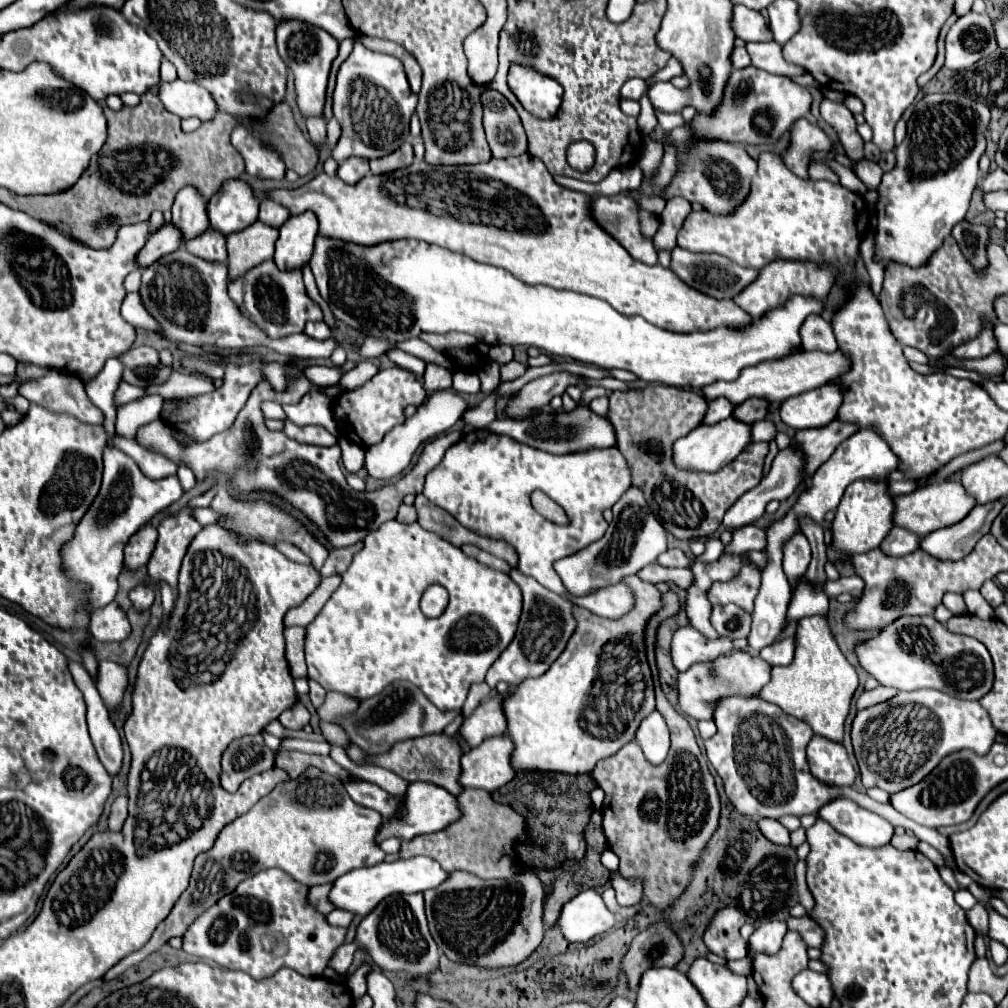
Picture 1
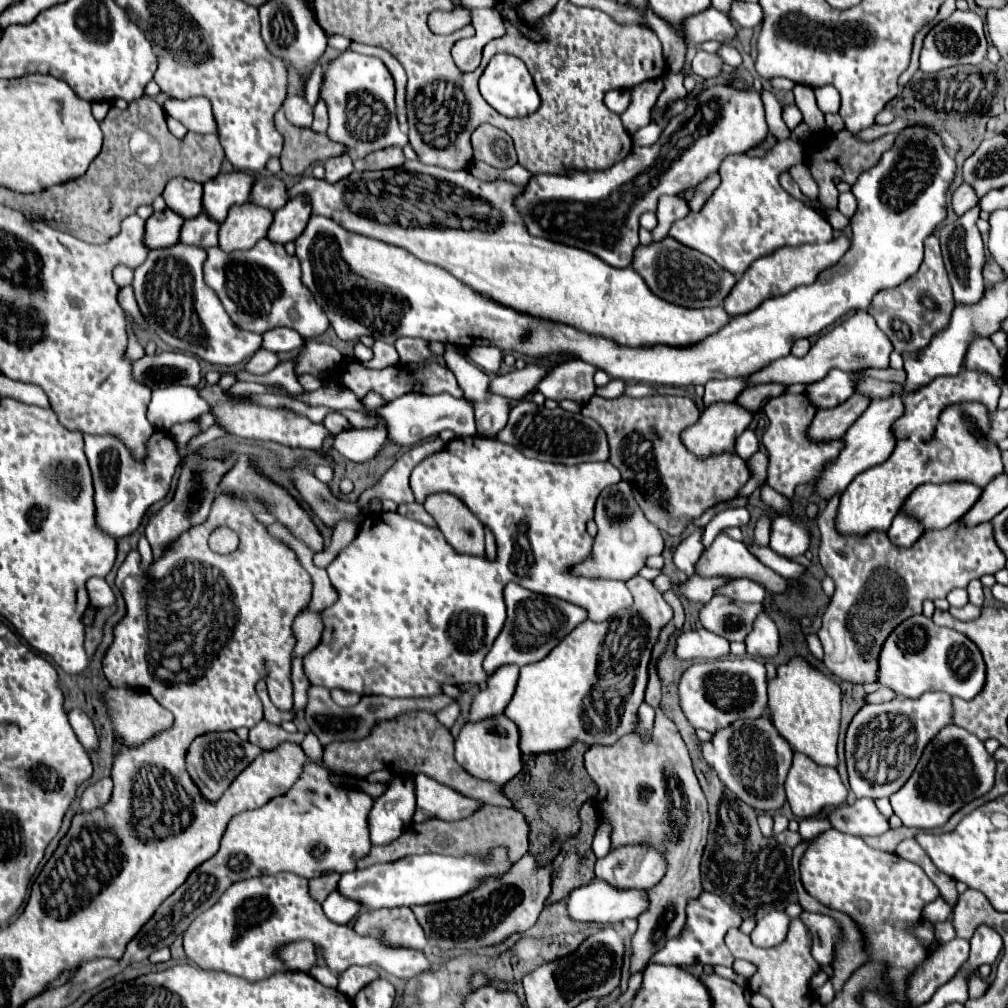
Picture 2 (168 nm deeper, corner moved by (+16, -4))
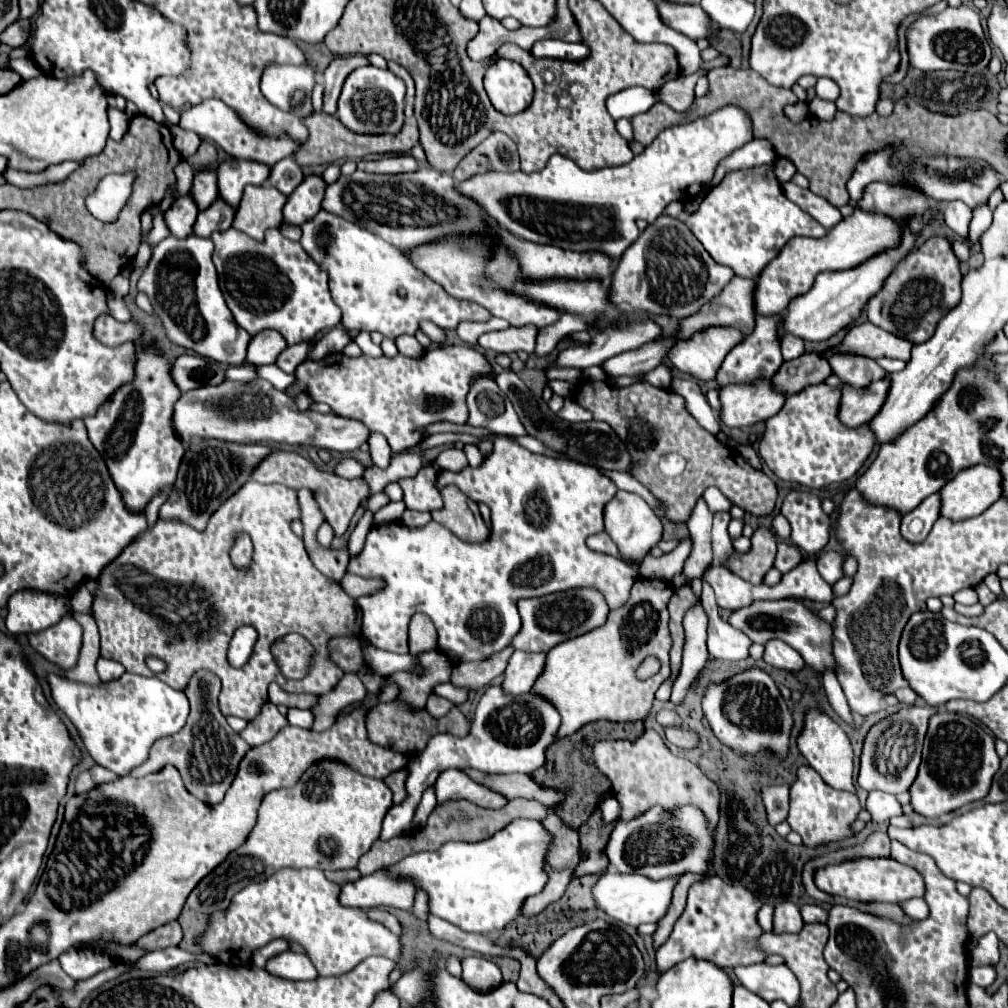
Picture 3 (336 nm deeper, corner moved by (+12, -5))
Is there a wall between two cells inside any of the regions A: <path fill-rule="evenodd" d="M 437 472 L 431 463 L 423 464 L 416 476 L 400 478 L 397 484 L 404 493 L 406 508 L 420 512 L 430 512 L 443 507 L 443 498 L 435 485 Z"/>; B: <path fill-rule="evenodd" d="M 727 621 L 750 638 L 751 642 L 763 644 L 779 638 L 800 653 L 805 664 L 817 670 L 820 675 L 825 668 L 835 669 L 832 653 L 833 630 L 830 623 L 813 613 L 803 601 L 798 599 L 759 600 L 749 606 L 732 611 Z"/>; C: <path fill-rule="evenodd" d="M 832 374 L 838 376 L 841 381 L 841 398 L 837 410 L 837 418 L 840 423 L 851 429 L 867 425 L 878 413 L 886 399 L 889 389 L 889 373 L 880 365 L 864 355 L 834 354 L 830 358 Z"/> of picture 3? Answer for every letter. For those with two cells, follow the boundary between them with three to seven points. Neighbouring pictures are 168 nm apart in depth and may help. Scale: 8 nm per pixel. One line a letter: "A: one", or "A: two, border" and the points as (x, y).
A: one
B: one
C: two, border (888, 377), (877, 379), (860, 388), (848, 385), (841, 387)

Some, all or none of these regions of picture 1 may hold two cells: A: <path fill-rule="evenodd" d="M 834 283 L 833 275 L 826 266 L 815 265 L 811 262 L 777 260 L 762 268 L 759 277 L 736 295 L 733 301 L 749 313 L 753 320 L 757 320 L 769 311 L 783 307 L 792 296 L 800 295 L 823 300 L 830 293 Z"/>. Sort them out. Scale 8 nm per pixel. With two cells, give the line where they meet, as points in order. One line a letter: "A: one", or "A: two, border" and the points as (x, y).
A: one

